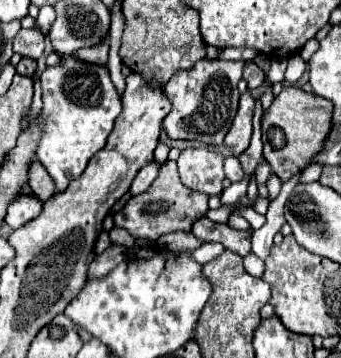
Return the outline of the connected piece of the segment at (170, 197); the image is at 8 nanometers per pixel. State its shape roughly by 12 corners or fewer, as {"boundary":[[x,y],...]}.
{"boundary":[[167,161],[145,193],[113,215],[115,227],[155,241],[191,231],[207,199]]}

